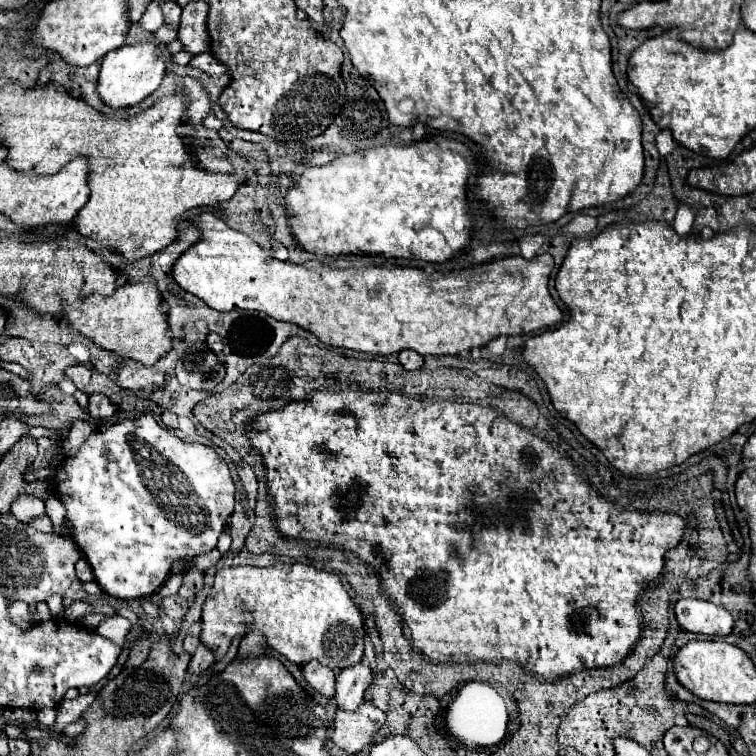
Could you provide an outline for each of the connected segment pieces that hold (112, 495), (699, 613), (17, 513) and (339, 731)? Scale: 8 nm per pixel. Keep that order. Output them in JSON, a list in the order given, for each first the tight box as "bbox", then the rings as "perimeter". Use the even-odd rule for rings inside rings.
[{"bbox":[54,414,234,600],"perimeter":[[[152,414],[112,424],[104,432],[92,432],[76,456],[66,458],[62,470],[68,478],[58,482],[54,492],[66,506],[64,528],[86,556],[100,588],[122,600],[154,594],[164,584],[174,560],[194,558],[216,548],[224,522],[234,510],[234,482],[216,450],[200,442],[180,440],[162,428]]]},{"bbox":[674,598,734,636],"perimeter":[[[698,598],[678,600],[674,606],[674,612],[682,630],[688,630],[688,632],[728,636],[734,628],[732,614],[724,606],[718,606],[708,600],[698,600]]]},{"bbox":[12,494,44,520],"perimeter":[[[24,494],[24,496],[18,496],[14,502],[12,502],[12,516],[14,518],[20,518],[20,520],[30,520],[34,516],[42,516],[44,514],[44,502],[36,496],[30,496],[30,494]]]},{"bbox":[332,702,386,754],"perimeter":[[[362,702],[354,712],[336,710],[336,722],[332,730],[332,742],[348,750],[350,754],[358,754],[364,746],[368,746],[374,734],[386,722],[386,714],[370,702]]]}]

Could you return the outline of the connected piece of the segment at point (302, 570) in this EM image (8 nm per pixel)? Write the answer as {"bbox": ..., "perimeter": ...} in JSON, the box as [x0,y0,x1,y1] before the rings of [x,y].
{"bbox":[200,564,364,674],"perimeter":[[[274,564],[274,566],[266,566],[266,568],[256,568],[256,566],[230,566],[230,568],[222,568],[216,572],[216,580],[214,580],[214,586],[210,590],[210,594],[206,596],[206,602],[204,602],[204,608],[202,608],[202,634],[200,634],[200,640],[202,644],[206,644],[208,648],[214,650],[216,658],[224,658],[230,642],[234,636],[244,636],[248,634],[250,630],[260,630],[266,638],[268,638],[268,646],[280,654],[284,654],[290,662],[294,664],[308,664],[310,660],[318,660],[320,664],[332,668],[336,674],[346,668],[346,666],[352,666],[356,664],[362,656],[364,656],[364,620],[362,620],[362,612],[360,608],[352,602],[352,598],[348,596],[348,592],[344,590],[342,582],[340,582],[340,576],[334,574],[334,572],[324,572],[324,570],[316,570],[312,566],[306,566],[306,564]]]}

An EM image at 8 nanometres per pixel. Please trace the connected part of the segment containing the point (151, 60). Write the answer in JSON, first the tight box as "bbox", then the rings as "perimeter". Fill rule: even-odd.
{"bbox":[98,42,166,108],"perimeter":[[[136,42],[126,44],[114,52],[108,52],[102,58],[100,78],[98,78],[98,94],[102,100],[112,108],[126,108],[142,102],[146,96],[150,96],[162,82],[166,74],[164,56],[158,42]]]}

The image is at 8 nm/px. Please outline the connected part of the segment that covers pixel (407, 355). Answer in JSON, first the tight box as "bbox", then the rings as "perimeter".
{"bbox":[398,350,424,370],"perimeter":[[[404,350],[398,354],[398,362],[406,368],[406,370],[416,370],[416,368],[422,368],[424,366],[424,358],[414,352],[414,350]]]}

